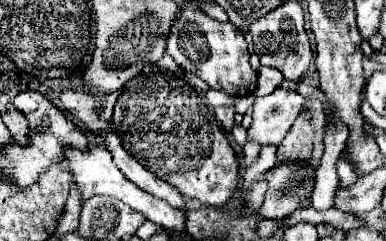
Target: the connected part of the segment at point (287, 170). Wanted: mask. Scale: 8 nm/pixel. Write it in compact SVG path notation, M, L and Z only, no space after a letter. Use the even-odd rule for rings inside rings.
M273 165L267 173L267 195L261 209L253 215L257 219L281 219L291 215L305 197L311 199L313 185L309 185L309 173L297 169L297 165Z

